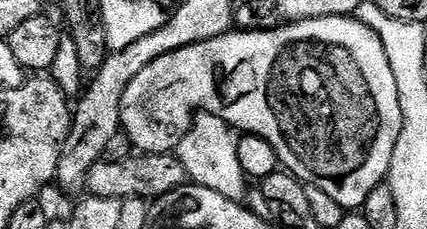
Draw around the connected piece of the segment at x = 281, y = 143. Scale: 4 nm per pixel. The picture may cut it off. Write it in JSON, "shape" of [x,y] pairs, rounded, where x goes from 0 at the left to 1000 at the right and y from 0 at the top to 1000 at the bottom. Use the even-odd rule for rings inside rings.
{"shape":[[[831,70],[728,79],[705,96],[656,105],[649,131],[609,127],[564,131],[555,122],[539,148],[522,148],[480,183],[457,183],[452,201],[410,218],[389,245],[370,245],[370,262],[361,262],[342,297],[333,297],[333,314],[323,314],[323,332],[314,332],[314,349],[304,349],[304,384],[295,384],[295,402],[286,419],[281,541],[288,581],[304,594],[311,642],[321,659],[340,672],[400,672],[447,559],[450,520],[461,489],[499,498],[525,533],[536,533],[555,572],[614,594],[646,651],[658,729],[684,773],[700,777],[721,812],[754,821],[754,838],[763,838],[780,873],[792,873],[792,891],[801,891],[808,926],[841,921],[857,891],[857,856],[867,856],[867,838],[876,838],[876,821],[885,821],[906,782],[913,716],[923,699],[923,646],[932,629],[946,555],[941,454],[932,419],[932,349],[923,349],[923,297],[913,288],[913,245],[904,236],[895,175]]]}

